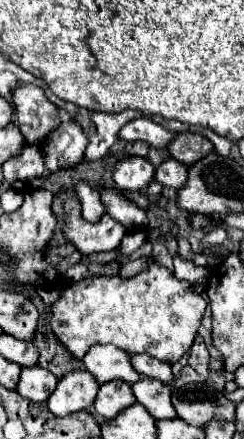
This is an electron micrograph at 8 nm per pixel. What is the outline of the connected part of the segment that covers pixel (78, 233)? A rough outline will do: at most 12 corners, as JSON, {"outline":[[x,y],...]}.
{"outline":[[67,200],[65,236],[85,256],[115,250],[127,232],[111,216],[89,224]]}

